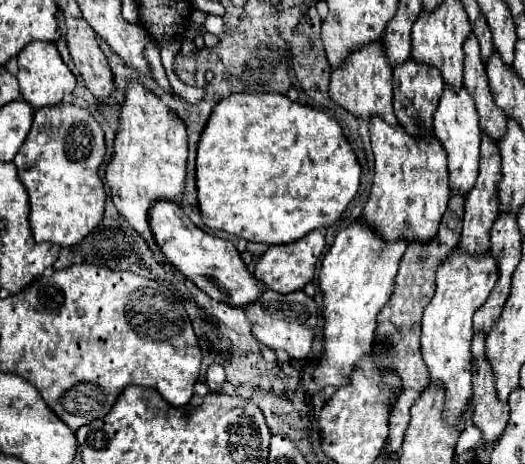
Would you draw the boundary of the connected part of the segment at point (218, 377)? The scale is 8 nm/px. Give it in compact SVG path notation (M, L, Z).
M212 363L208 367L208 373L206 373L206 385L210 387L210 391L220 391L224 383L226 383L226 371L224 371L224 367L218 365L218 363Z

